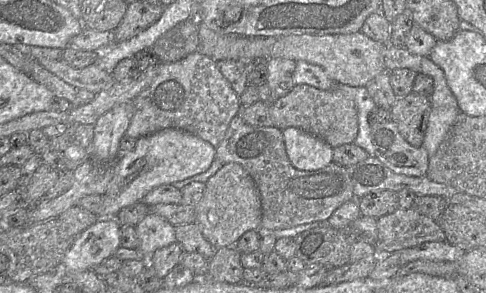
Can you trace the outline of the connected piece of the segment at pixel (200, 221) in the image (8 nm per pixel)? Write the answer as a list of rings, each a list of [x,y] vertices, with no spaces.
[[[238,163],[222,165],[206,182],[202,199],[195,205],[196,223],[216,248],[232,247],[249,230],[260,227],[262,210],[259,191],[249,173]]]

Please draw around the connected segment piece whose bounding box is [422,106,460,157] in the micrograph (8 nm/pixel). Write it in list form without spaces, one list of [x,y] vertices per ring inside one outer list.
[[[432,107],[422,143],[422,147],[426,149],[429,157],[436,153],[459,113],[458,107]]]

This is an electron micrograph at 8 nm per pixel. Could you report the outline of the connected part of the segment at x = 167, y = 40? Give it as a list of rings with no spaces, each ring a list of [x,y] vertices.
[[[190,18],[168,30],[151,49],[159,63],[174,63],[197,52],[198,44],[199,23],[196,18]]]

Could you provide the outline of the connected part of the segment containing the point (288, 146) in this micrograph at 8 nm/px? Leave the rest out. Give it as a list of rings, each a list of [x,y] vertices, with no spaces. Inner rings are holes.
[[[295,127],[282,132],[286,153],[296,169],[315,171],[333,162],[333,148],[322,139]]]

